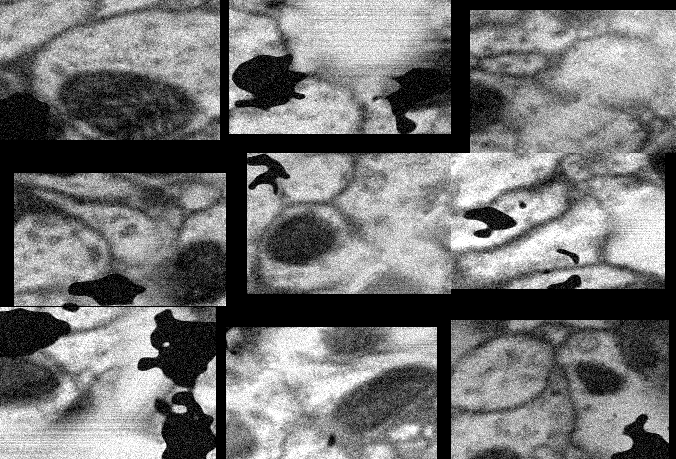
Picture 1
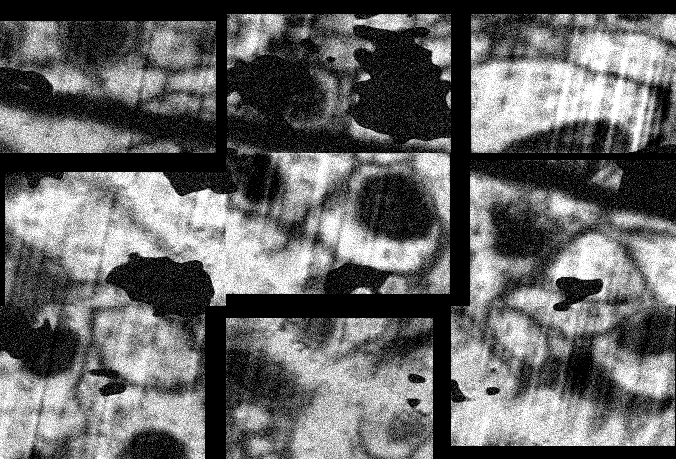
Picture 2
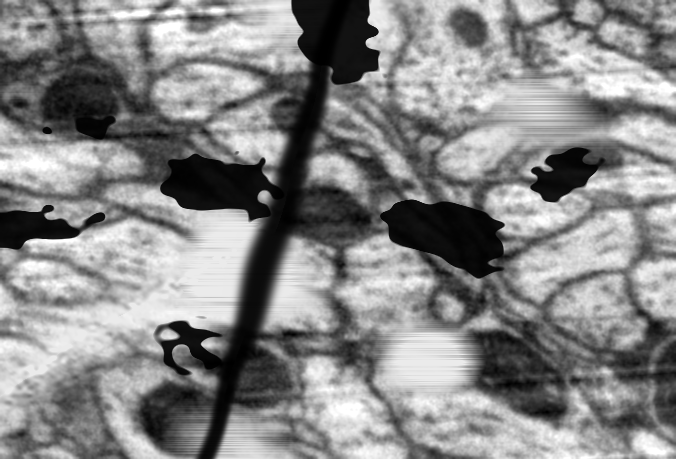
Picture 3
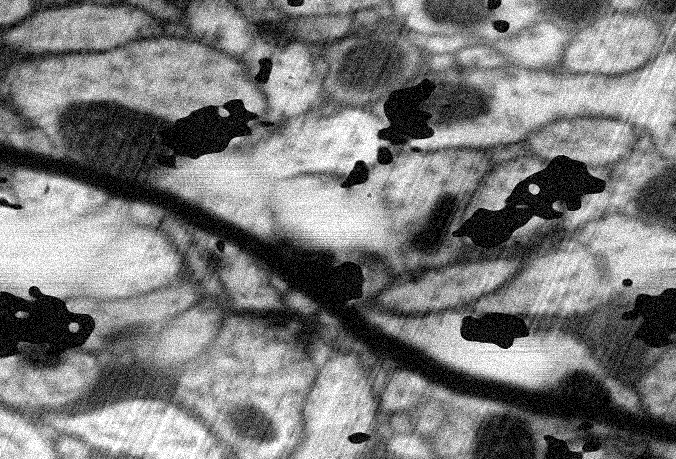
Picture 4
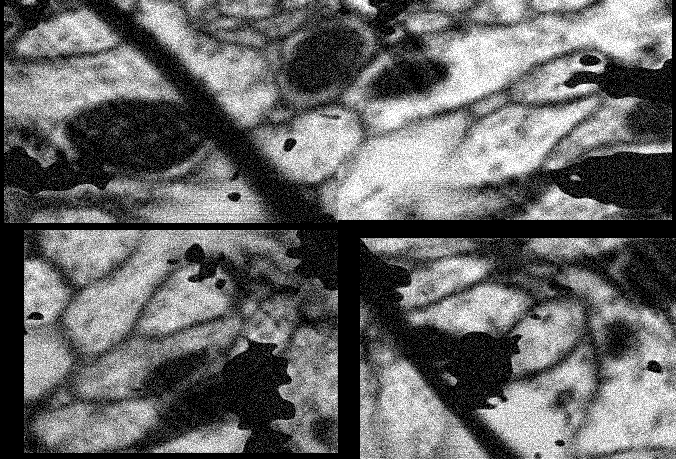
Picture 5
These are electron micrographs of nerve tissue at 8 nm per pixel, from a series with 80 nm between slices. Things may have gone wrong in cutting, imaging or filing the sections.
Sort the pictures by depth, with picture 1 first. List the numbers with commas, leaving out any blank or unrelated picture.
1, 2, 4, 5, 3

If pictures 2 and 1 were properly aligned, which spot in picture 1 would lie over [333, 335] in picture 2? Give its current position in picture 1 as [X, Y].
[327, 340]

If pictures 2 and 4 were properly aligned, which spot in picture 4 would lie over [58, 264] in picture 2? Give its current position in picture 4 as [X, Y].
[609, 298]

